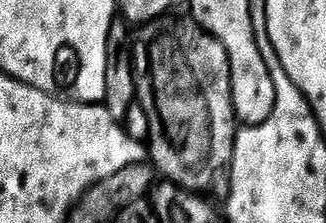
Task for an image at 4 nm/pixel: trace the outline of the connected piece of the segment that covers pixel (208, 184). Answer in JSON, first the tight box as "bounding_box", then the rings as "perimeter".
{"bounding_box":[132,20,236,195],"perimeter":[[[193,20],[180,21],[176,25],[176,33],[174,41],[166,28],[160,27],[161,24],[151,23],[145,26],[142,38],[137,38],[136,44],[132,49],[132,72],[134,74],[134,88],[136,90],[137,104],[142,105],[147,119],[149,119],[148,138],[148,157],[155,170],[162,176],[162,174],[170,179],[177,188],[187,190],[191,193],[200,195],[211,195],[210,193],[225,194],[230,188],[229,179],[229,165],[234,160],[234,139],[236,136],[236,118],[234,116],[234,100],[232,99],[232,91],[230,90],[230,60],[224,51],[222,44],[215,39],[211,33],[206,32],[201,25],[195,23]]]}

